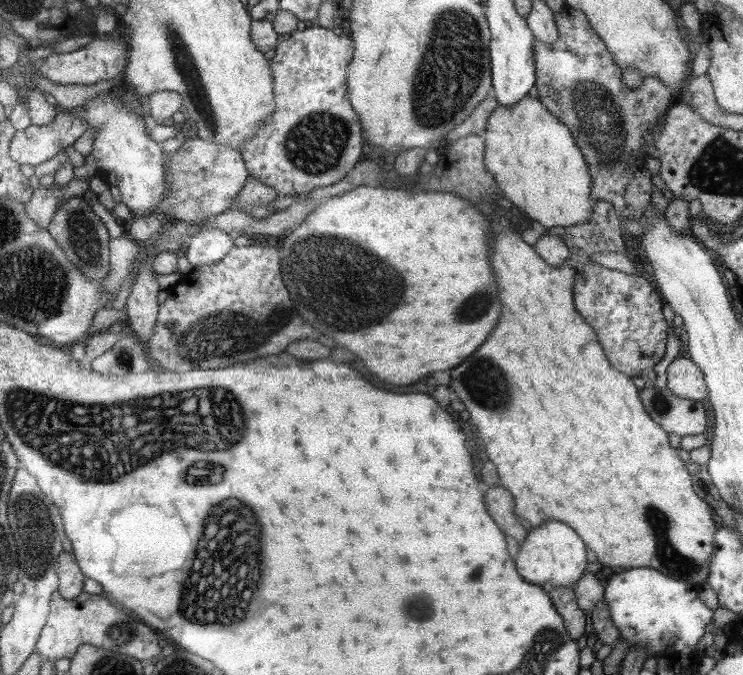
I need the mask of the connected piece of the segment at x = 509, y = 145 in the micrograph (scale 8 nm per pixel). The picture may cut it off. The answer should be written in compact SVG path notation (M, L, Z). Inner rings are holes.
M527 95L514 106L496 106L483 135L485 168L496 178L498 188L530 219L546 229L584 224L594 212L592 177L587 159L571 129L540 102Z

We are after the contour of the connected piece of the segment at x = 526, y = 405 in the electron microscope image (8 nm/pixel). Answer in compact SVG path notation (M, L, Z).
M494 220L492 266L496 266L496 278L500 278L500 298L504 298L504 318L500 318L500 326L496 326L496 334L492 334L492 338L488 338L488 342L480 346L480 354L474 354L472 358L468 358L468 362L464 362L464 366L456 366L456 370L450 372L450 382L452 382L450 388L454 388L460 402L470 412L470 422L476 426L478 436L484 440L486 452L498 468L502 486L508 488L514 496L514 510L518 517L526 519L533 527L544 524L548 519L568 522L572 530L580 530L580 538L584 538L585 543L588 542L588 548L596 552L598 560L606 566L650 568L671 575L672 578L680 579L682 582L701 586L711 576L710 560L715 556L715 552L712 552L712 536L716 528L710 514L710 506L704 500L700 500L692 490L692 476L688 474L684 462L678 458L678 449L674 450L670 446L668 434L648 414L640 398L640 390L632 384L632 380L623 371L611 366L598 335L576 311L573 302L573 287L577 276L575 265L575 258L570 257L562 265L553 267L537 250L528 246L516 231L502 228L502 224Z

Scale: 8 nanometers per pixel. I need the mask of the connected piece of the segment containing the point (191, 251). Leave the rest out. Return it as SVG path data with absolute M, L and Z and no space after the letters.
M206 227L192 237L188 235L182 246L188 246L186 258L193 268L218 263L232 249L234 239L220 227Z

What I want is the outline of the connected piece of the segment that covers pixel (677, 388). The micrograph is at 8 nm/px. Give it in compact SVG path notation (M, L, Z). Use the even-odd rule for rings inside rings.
M678 356L667 368L667 387L683 399L706 401L710 396L703 371L686 356Z

